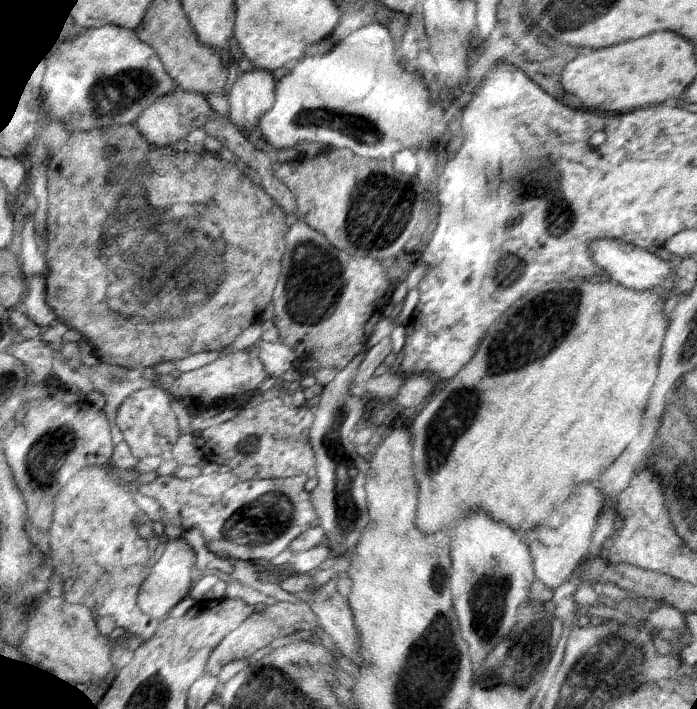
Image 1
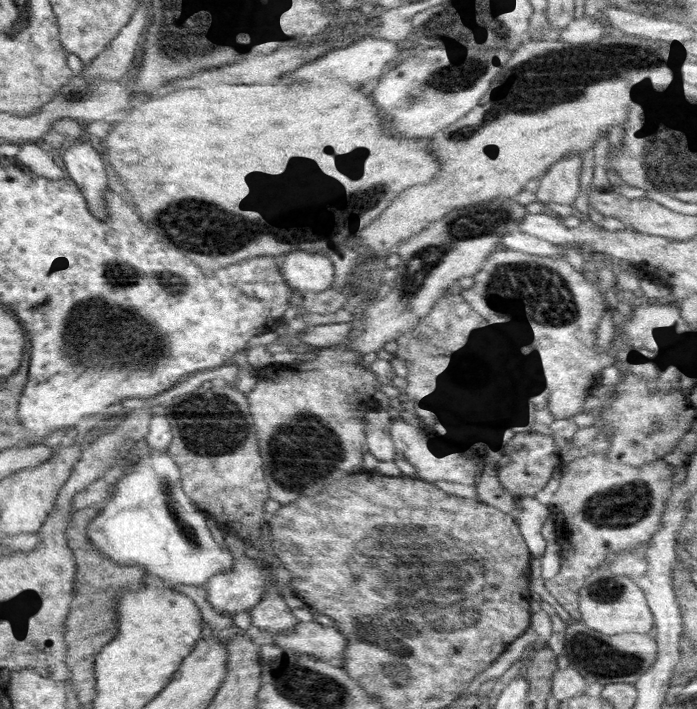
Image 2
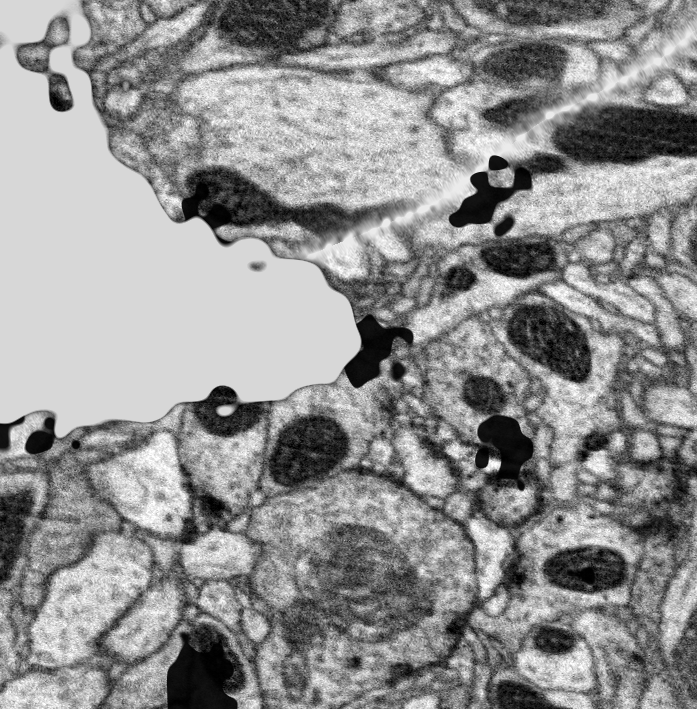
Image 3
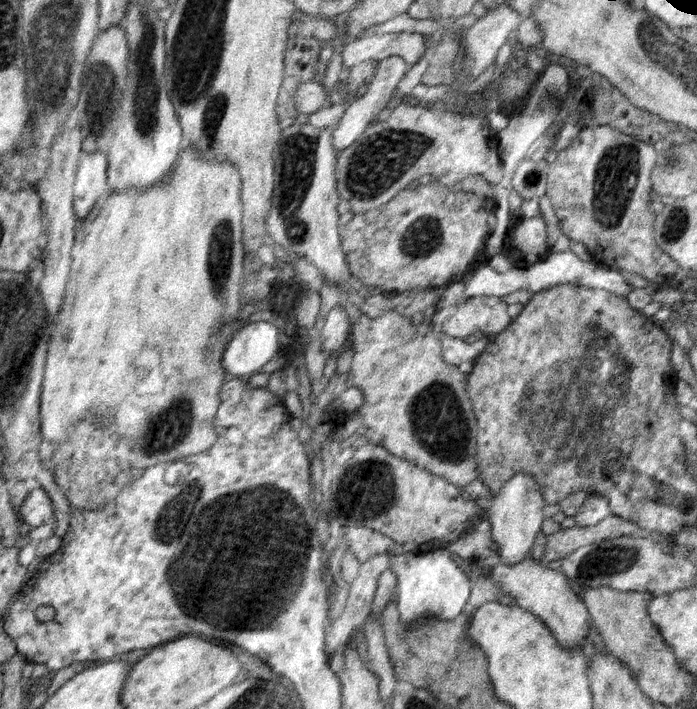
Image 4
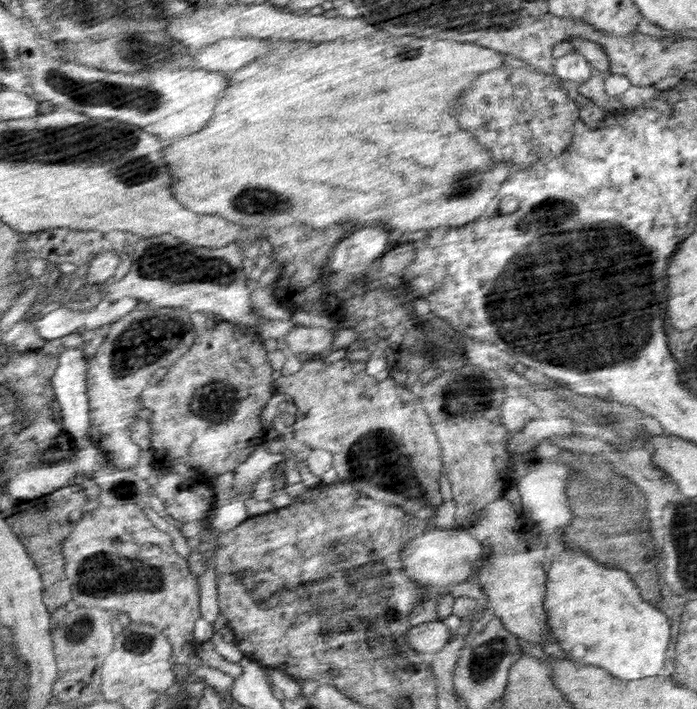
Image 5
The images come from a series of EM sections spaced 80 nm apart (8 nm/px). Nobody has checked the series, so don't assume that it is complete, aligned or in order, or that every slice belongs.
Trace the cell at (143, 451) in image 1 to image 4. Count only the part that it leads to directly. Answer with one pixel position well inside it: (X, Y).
(527, 241)

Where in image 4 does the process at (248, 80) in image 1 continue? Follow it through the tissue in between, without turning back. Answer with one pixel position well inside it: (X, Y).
(517, 514)

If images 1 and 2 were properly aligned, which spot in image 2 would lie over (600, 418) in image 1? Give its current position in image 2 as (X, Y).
(217, 121)

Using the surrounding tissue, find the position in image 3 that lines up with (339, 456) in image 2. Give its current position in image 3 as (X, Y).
(338, 451)

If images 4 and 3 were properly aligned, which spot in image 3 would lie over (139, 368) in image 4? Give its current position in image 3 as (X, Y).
(280, 158)

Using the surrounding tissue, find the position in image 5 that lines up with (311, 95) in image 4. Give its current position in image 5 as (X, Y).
(103, 262)

